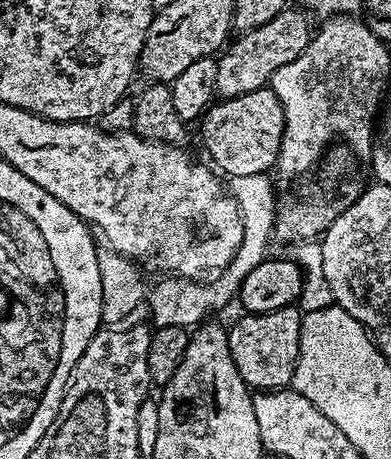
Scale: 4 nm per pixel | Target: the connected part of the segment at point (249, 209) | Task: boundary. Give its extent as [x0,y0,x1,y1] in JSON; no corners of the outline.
[153,173,278,327]

